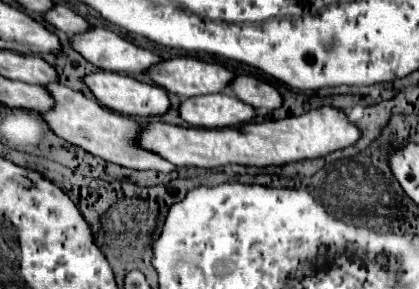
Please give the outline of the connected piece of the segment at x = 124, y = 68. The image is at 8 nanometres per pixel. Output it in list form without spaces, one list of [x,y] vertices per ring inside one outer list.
[[[98,26],[90,28],[90,32],[80,32],[80,36],[70,36],[70,46],[96,68],[120,74],[140,74],[162,60],[150,50],[138,48],[112,30]]]

